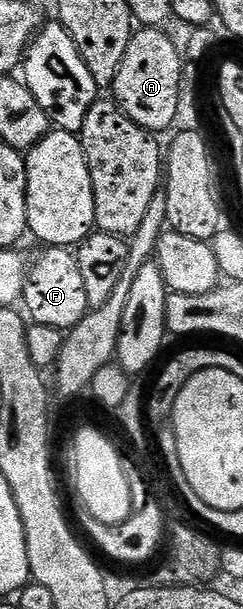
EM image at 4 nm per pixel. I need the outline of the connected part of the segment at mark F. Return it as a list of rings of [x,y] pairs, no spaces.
[[[47,246],[42,249],[44,252],[35,260],[35,265],[30,265],[25,276],[23,286],[22,303],[27,303],[27,308],[31,311],[30,319],[36,325],[56,328],[60,330],[70,330],[78,326],[89,313],[89,294],[85,292],[85,277],[81,274],[79,257],[70,247],[67,246]]]

